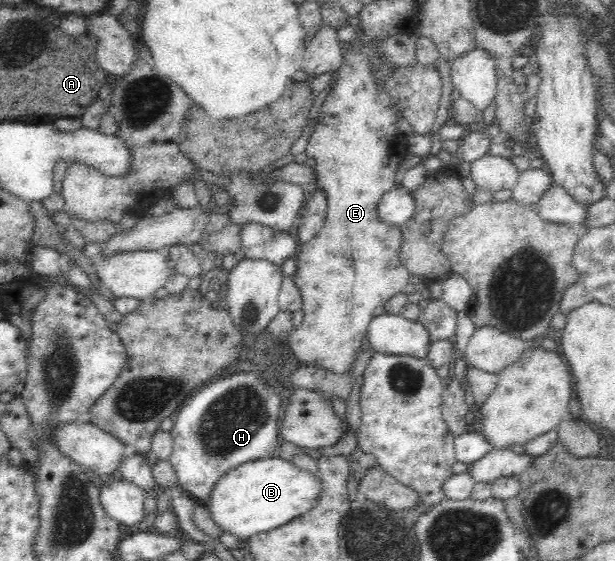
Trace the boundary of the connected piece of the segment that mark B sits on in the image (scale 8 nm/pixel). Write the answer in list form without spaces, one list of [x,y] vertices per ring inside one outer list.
[[[273,455],[271,458],[253,460],[241,463],[237,467],[231,467],[213,483],[207,499],[201,499],[197,502],[207,510],[212,521],[223,533],[229,533],[231,536],[246,542],[253,535],[282,527],[287,521],[307,513],[317,503],[319,495],[321,495],[321,479],[319,476],[301,470],[292,461],[283,460]]]

